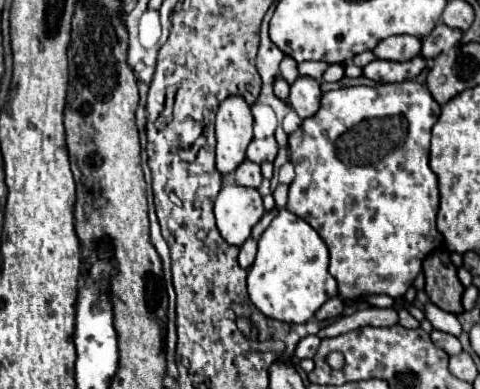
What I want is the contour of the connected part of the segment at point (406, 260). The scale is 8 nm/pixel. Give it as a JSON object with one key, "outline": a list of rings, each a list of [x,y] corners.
{"outline":[[[399,81],[399,83],[385,83],[379,87],[343,87],[343,89],[333,89],[323,93],[321,97],[321,107],[315,115],[307,117],[301,127],[289,137],[289,157],[295,165],[295,179],[289,185],[289,199],[287,199],[287,209],[295,213],[297,217],[303,217],[327,243],[329,253],[331,253],[331,265],[329,273],[335,277],[339,285],[339,295],[349,301],[349,299],[361,299],[367,295],[389,295],[393,299],[401,299],[409,285],[415,281],[417,273],[421,271],[423,259],[435,251],[437,247],[443,245],[443,235],[437,231],[435,217],[439,209],[439,187],[437,187],[437,177],[429,167],[429,139],[431,139],[431,127],[439,119],[441,105],[431,97],[429,89],[417,81]]]}

